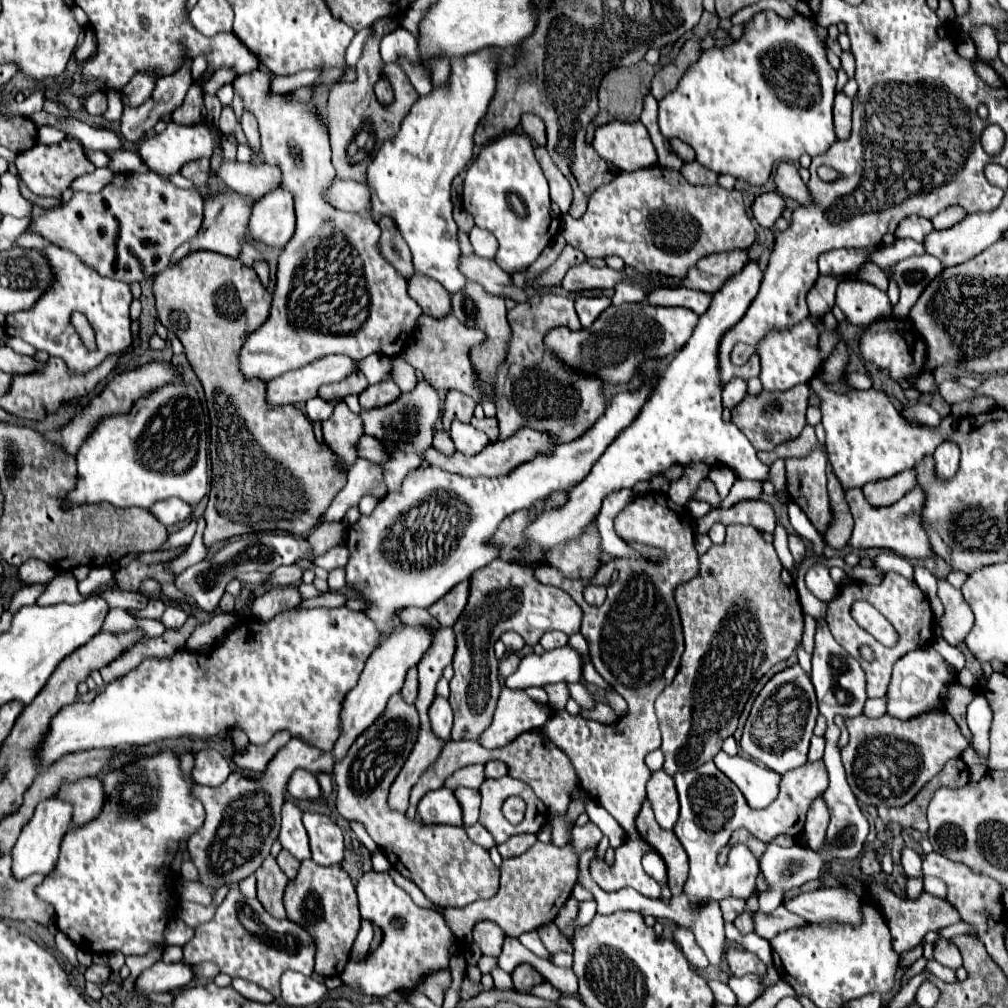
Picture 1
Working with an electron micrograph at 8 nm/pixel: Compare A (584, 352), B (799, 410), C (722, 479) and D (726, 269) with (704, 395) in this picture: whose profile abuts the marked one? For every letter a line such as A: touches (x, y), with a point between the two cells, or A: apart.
A: touches (690, 336)
B: touches (744, 435)
C: touches (723, 466)
D: touches (730, 276)

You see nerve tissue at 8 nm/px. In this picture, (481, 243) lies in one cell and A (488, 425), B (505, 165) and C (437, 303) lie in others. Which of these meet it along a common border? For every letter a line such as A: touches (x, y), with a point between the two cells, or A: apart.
A: apart
B: touches (493, 236)
C: apart

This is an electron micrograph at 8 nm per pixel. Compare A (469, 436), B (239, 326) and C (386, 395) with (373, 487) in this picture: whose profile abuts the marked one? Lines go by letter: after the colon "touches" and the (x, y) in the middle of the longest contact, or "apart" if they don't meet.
A: apart
B: touches (336, 494)
C: apart

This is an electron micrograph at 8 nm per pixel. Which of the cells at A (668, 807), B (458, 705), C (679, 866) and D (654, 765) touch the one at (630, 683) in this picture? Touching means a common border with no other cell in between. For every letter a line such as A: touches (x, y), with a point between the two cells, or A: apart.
A: touches (646, 784)
B: touches (566, 595)
C: touches (635, 819)
D: touches (646, 763)

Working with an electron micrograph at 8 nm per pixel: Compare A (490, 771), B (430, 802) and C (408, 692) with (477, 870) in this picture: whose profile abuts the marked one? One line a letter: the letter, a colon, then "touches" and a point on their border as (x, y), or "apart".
A: apart
B: touches (439, 824)
C: touches (404, 700)

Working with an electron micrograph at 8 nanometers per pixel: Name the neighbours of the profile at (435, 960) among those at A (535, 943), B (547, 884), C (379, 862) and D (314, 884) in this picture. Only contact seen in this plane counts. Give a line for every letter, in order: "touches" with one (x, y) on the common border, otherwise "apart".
A: apart
B: touches (448, 927)
C: touches (378, 871)
D: touches (357, 901)

